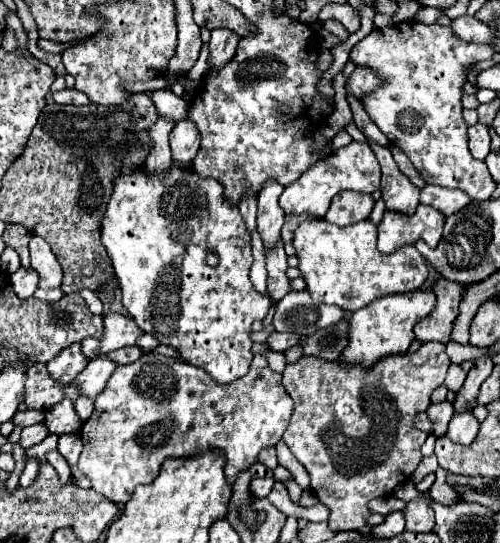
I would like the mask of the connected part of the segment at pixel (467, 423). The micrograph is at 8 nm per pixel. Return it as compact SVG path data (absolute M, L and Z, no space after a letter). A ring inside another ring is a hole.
M471 411L453 415L449 429L447 429L447 437L461 445L471 445L475 441L477 433L479 433L479 421L475 419L475 415Z

